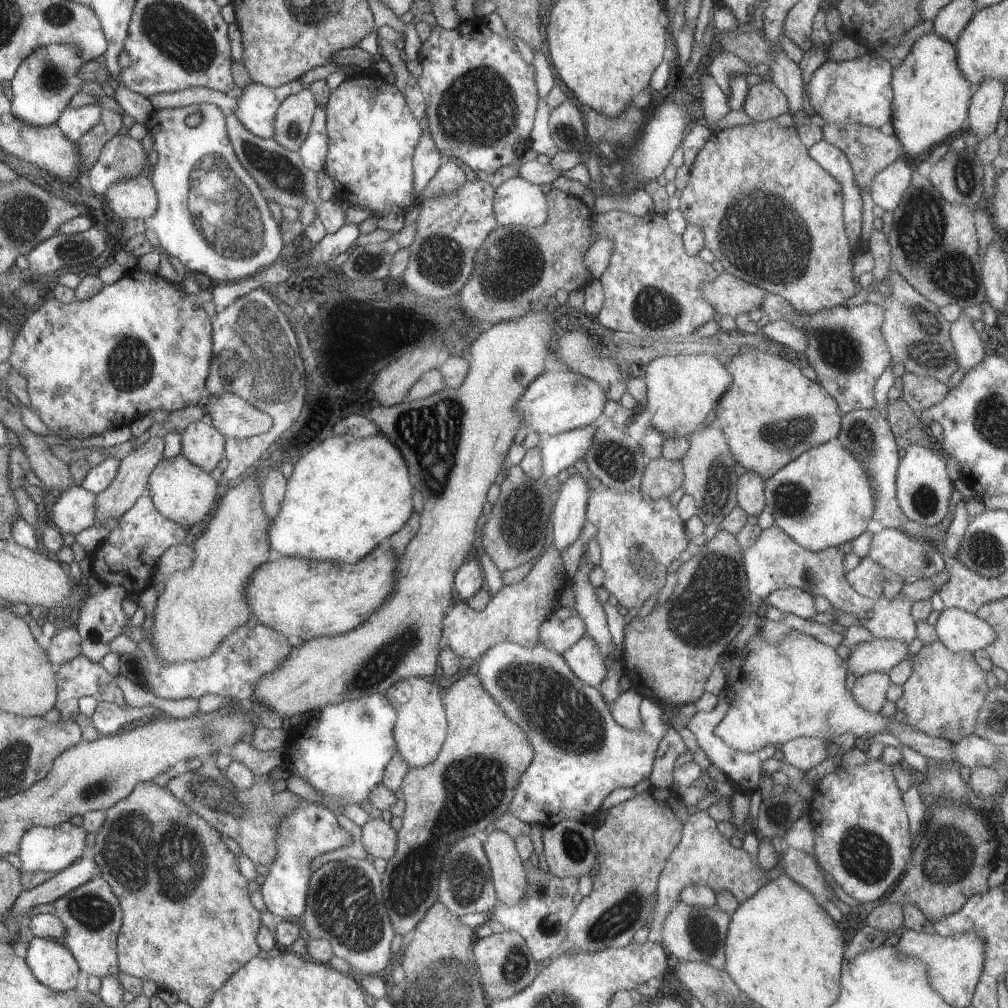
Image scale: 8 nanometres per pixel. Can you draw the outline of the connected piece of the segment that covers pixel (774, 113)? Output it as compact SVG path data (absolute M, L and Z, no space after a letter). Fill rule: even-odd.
M762 81L749 88L743 112L753 121L766 121L790 112L789 100L773 81Z

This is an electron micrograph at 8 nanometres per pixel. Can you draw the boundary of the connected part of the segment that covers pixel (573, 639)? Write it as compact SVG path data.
M573 615L566 620L551 616L540 629L540 641L546 650L556 650L558 654L566 653L585 634L586 628L582 618Z

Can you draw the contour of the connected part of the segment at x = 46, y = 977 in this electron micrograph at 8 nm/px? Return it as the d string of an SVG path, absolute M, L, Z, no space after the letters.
M35 937L30 941L26 965L42 985L57 992L76 989L80 968L62 942Z

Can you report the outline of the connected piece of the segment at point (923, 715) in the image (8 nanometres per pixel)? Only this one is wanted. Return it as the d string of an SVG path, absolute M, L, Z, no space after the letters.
M926 621L917 622L917 639L924 645L913 656L913 670L910 678L902 685L903 694L896 700L898 715L914 730L924 732L933 738L944 738L956 743L974 733L978 710L990 692L986 673L970 652L951 652L936 636L934 626Z

